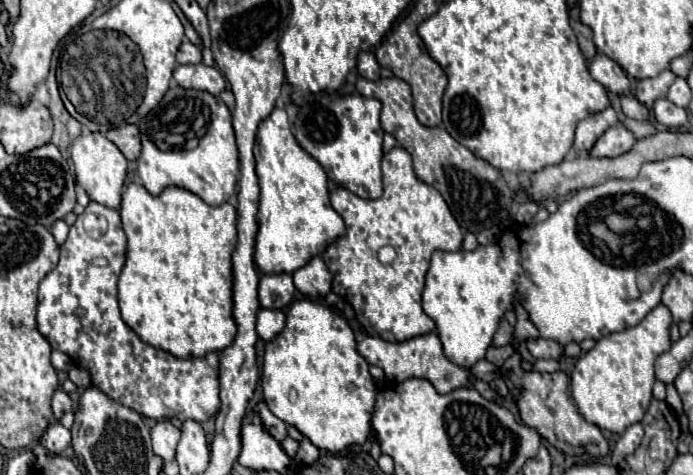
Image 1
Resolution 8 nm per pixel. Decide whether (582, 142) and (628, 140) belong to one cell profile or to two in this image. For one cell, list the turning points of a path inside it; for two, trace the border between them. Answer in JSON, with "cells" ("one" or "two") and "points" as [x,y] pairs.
{"cells":"two","points":[[588,152],[593,148],[597,139],[607,129],[610,129],[613,125],[618,125],[620,120]]}

